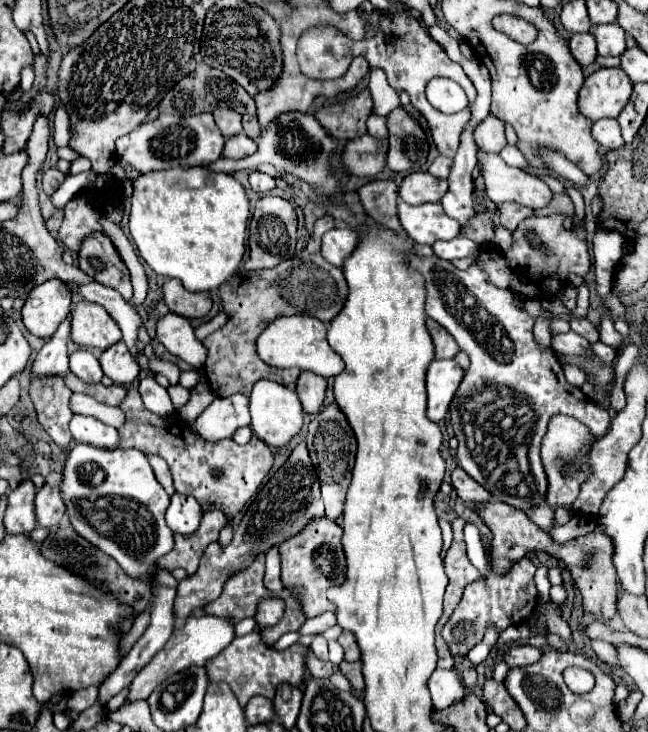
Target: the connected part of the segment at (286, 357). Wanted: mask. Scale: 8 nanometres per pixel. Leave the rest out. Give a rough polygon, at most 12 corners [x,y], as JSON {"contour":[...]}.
{"contour":[[282,316],[258,338],[276,368],[334,378],[342,358],[314,316]]}

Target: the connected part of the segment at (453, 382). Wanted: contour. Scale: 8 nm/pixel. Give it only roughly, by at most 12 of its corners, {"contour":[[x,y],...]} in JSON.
{"contour":[[434,360],[426,374],[432,422],[448,416],[464,378],[454,360]]}

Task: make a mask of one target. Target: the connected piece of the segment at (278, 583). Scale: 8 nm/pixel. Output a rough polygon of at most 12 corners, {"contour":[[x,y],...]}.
{"contour":[[266,552],[264,586],[270,592],[284,588],[280,580],[280,552]]}

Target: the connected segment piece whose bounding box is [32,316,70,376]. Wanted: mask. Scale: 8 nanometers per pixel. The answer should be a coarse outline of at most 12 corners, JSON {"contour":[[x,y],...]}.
{"contour":[[70,316],[32,364],[34,376],[68,372]]}

